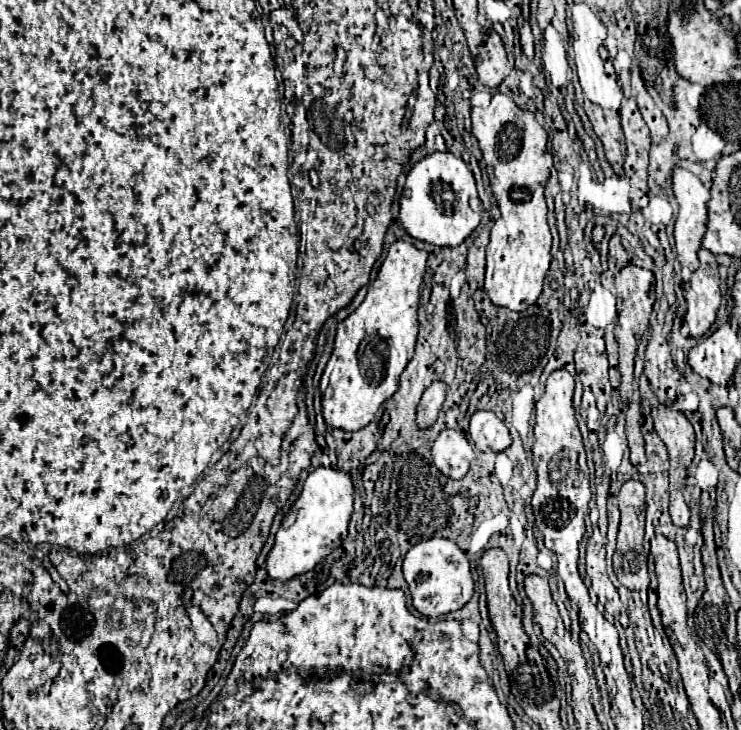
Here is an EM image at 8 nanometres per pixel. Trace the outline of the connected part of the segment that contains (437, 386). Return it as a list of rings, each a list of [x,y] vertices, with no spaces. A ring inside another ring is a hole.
[[[434,381],[432,385],[426,387],[426,391],[420,399],[420,405],[418,405],[418,413],[416,413],[418,427],[426,429],[426,427],[434,425],[434,421],[442,409],[444,395],[446,395],[446,383],[444,381]]]

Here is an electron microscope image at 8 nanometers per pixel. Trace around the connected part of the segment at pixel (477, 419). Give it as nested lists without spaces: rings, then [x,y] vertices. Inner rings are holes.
[[[476,411],[470,419],[470,437],[480,451],[506,451],[512,443],[510,431],[492,411]]]

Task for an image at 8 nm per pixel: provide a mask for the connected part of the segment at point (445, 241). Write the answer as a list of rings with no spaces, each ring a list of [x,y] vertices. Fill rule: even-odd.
[[[434,151],[414,163],[406,175],[400,197],[400,223],[414,239],[438,247],[456,247],[478,227],[482,213],[484,209],[474,175],[462,157],[456,157],[450,151]]]

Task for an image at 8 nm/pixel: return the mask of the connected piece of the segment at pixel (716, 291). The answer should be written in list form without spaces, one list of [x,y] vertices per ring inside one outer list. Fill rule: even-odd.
[[[708,249],[698,251],[700,267],[692,273],[692,279],[686,287],[686,325],[692,337],[702,337],[716,319],[720,307],[720,277],[716,257]]]

